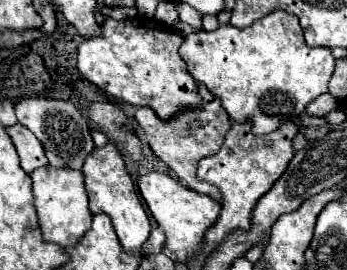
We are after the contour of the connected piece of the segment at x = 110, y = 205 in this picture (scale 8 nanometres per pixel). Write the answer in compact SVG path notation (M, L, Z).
M107 143L101 149L95 147L93 153L85 159L85 165L81 171L85 175L85 189L89 195L91 213L107 213L111 217L123 251L127 251L127 253L141 251L143 243L149 237L151 223L149 223L149 217L143 209L143 203L135 191L135 185L133 185L127 169L125 169L125 163L123 163L121 155L117 153L115 145Z

